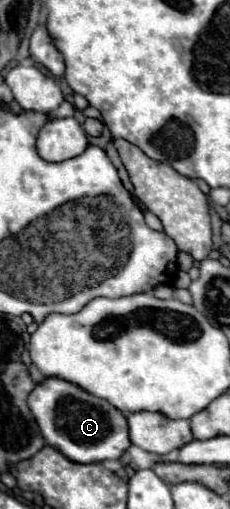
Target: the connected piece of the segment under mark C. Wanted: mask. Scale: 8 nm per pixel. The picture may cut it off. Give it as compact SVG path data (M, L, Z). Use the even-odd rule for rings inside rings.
M50 377L38 383L28 397L28 407L40 427L44 441L74 463L120 459L122 453L130 447L126 417L104 399L82 391L78 385L64 379Z

